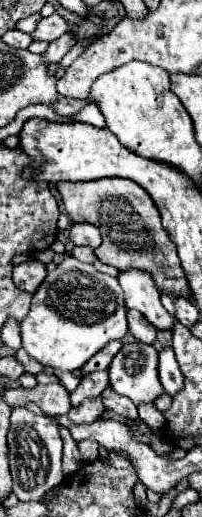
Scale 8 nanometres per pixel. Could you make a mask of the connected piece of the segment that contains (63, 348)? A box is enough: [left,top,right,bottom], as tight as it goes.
[20,261,128,371]

